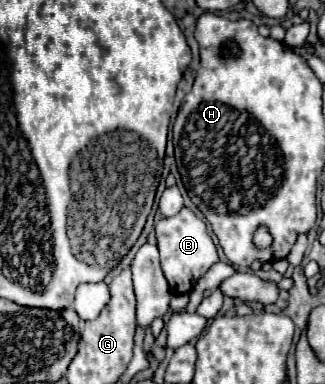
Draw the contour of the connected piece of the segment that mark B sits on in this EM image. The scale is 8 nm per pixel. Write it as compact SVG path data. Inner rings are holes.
M182 208L172 218L162 218L156 224L156 238L160 250L160 266L174 294L188 294L196 286L200 276L204 276L208 268L218 262L218 252L206 224L188 208Z

